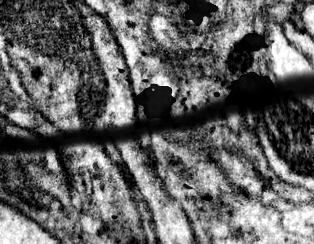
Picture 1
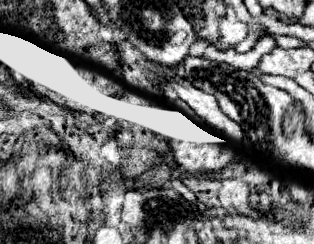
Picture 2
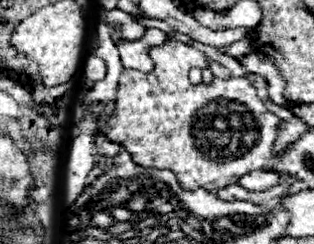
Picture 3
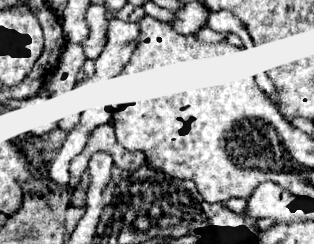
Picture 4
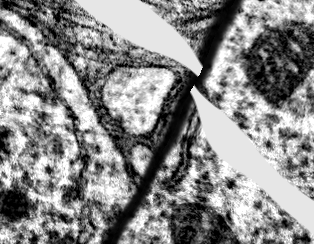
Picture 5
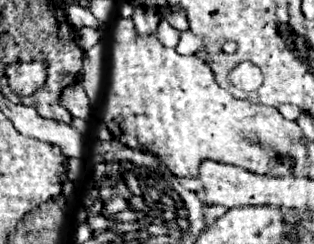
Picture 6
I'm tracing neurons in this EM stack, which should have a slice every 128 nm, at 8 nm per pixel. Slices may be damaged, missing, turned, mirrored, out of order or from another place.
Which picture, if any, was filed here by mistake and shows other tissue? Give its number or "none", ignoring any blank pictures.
5

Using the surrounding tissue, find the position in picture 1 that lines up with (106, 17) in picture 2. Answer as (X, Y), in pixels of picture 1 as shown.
(118, 22)

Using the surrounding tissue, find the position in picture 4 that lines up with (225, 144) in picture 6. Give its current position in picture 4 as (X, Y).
(247, 162)

